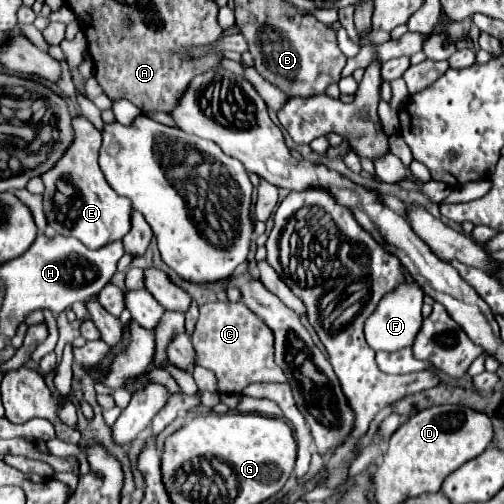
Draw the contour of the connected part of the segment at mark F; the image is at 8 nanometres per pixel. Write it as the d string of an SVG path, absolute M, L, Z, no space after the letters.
M404 282L402 286L398 286L392 294L386 294L378 308L372 312L372 316L368 318L368 322L364 324L364 332L366 332L366 342L370 344L372 350L384 350L384 352L394 352L394 350L402 350L412 346L416 334L420 332L422 326L422 298L424 292L420 290L420 286L416 284L408 284Z

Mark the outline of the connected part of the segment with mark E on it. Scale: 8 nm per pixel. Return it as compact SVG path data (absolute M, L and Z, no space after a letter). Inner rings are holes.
M84 116L72 118L74 140L62 158L42 174L44 180L44 214L48 226L52 226L60 236L74 236L84 246L96 250L108 242L124 238L130 230L130 202L118 196L106 182L98 166L98 150L102 144L102 134Z

